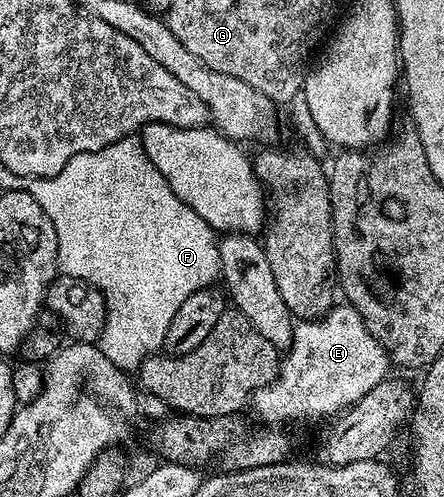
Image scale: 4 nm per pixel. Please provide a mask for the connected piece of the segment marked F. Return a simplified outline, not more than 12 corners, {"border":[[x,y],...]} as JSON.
{"border":[[143,140],[26,191],[59,272],[100,290],[122,371],[221,276],[217,230]]}

